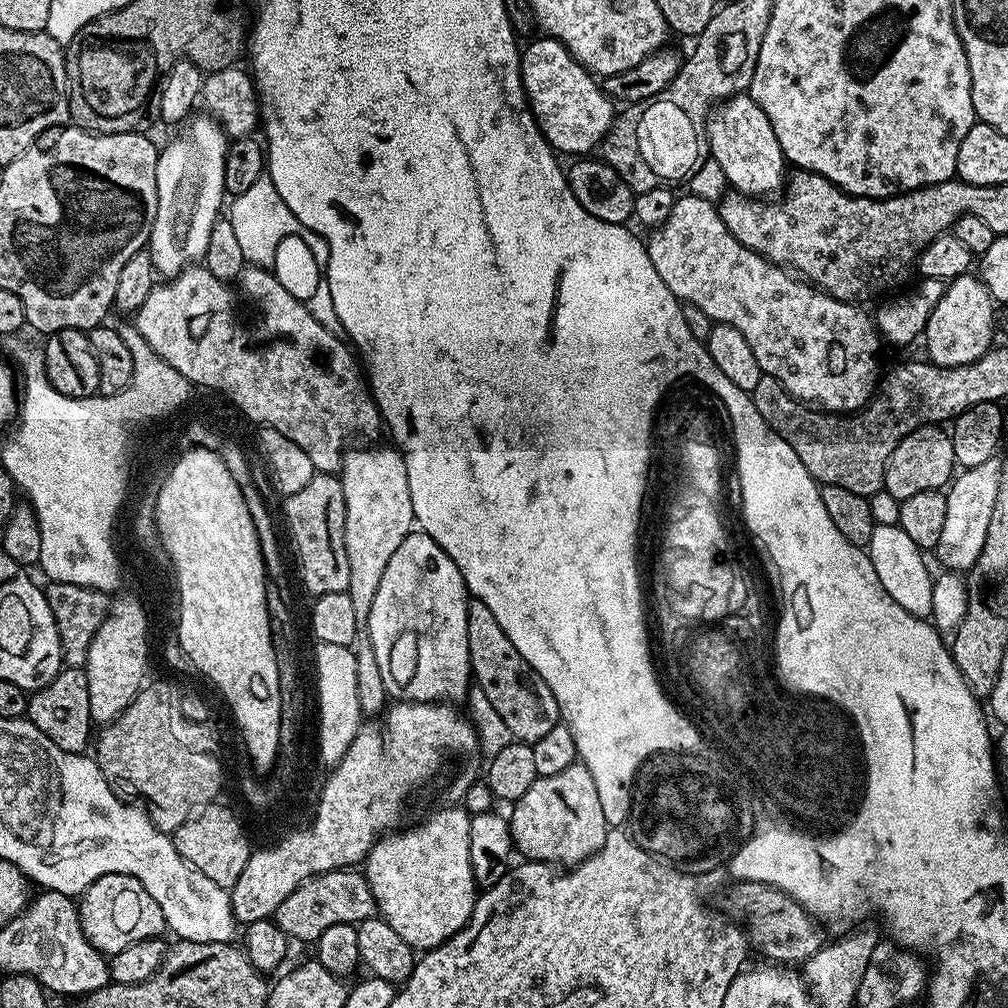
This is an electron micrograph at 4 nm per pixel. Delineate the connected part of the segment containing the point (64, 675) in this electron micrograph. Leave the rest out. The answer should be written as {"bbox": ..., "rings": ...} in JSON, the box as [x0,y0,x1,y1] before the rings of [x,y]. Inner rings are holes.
{"bbox":[26,667,94,753],"rings":[[[61,667],[54,682],[29,695],[26,719],[38,726],[38,730],[42,730],[42,734],[46,734],[46,738],[50,738],[54,746],[67,752],[83,753],[87,749],[84,747],[87,744],[89,747],[94,736],[94,725],[90,718],[90,686],[87,671],[84,668]]]}

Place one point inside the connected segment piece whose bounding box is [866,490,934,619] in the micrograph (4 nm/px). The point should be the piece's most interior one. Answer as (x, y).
(899, 564)

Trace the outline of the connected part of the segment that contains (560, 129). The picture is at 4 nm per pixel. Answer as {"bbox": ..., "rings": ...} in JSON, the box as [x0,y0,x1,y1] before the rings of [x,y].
{"bbox":[520,35,614,158],"rings":[[[541,35],[540,40],[533,39],[529,48],[525,47],[520,53],[520,77],[524,83],[524,98],[532,111],[540,133],[548,140],[548,145],[557,153],[569,152],[572,158],[580,158],[597,147],[614,119],[613,101],[604,93],[597,77],[576,61],[562,46],[560,40],[551,36]]]}

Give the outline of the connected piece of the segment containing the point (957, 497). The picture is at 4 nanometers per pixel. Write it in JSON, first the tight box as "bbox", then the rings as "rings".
{"bbox":[934,458,1000,574],"rings":[[[993,458],[982,462],[982,466],[963,469],[947,485],[946,522],[942,522],[942,534],[934,549],[934,555],[945,564],[943,567],[947,571],[964,574],[978,562],[978,554],[982,554],[982,546],[986,546],[986,530],[990,530],[994,502],[998,502],[999,477],[1000,462]]]}

